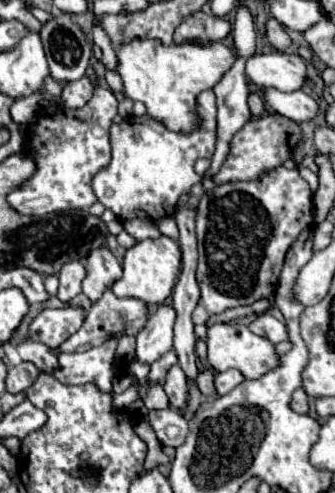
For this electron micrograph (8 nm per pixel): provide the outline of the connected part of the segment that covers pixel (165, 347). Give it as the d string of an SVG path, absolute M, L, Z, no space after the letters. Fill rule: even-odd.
M158 305L148 317L142 331L136 335L136 359L140 363L154 363L160 355L172 349L172 327L176 321L176 309L172 305Z

